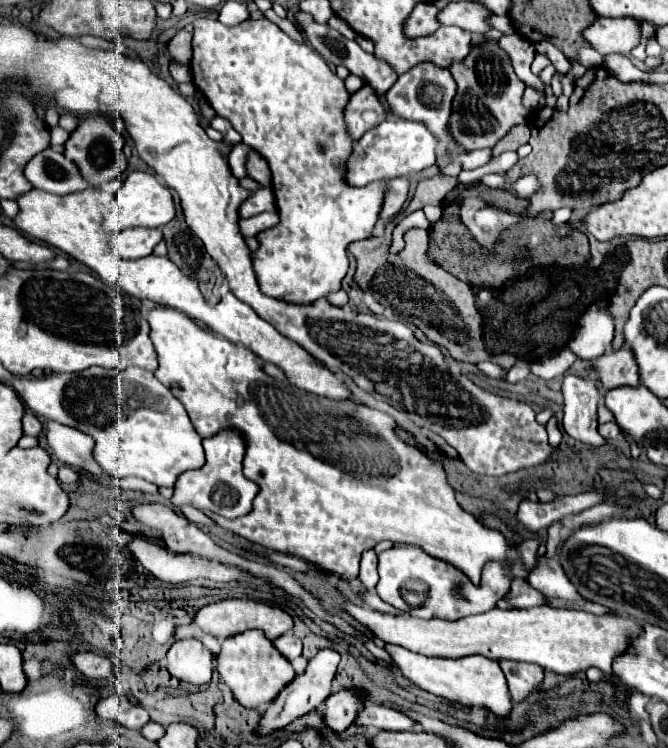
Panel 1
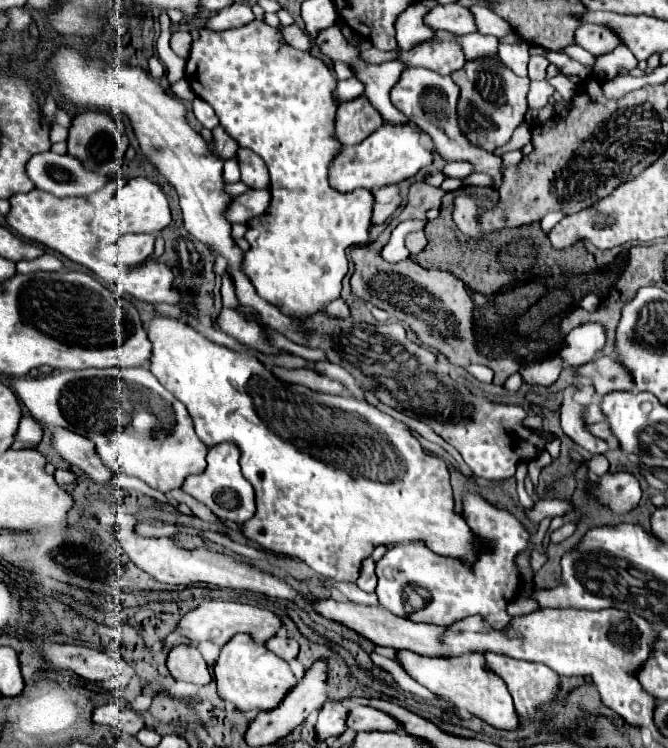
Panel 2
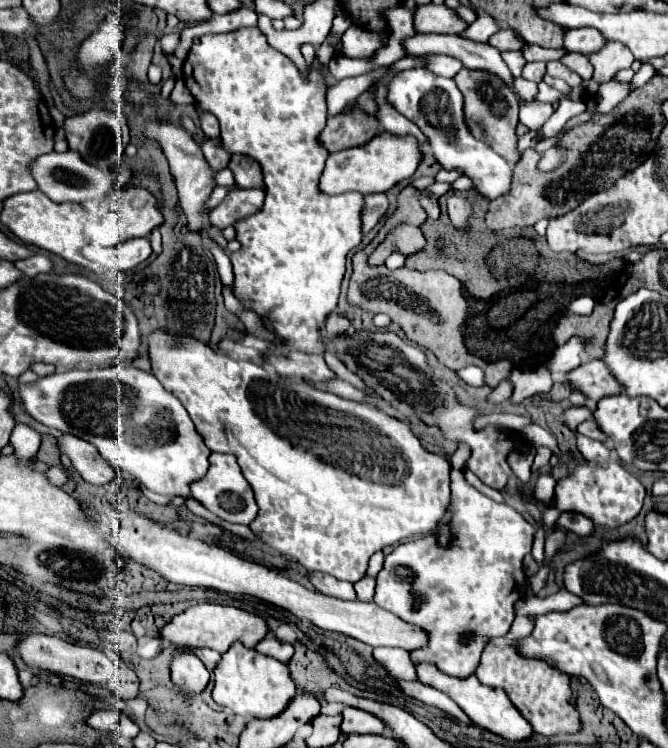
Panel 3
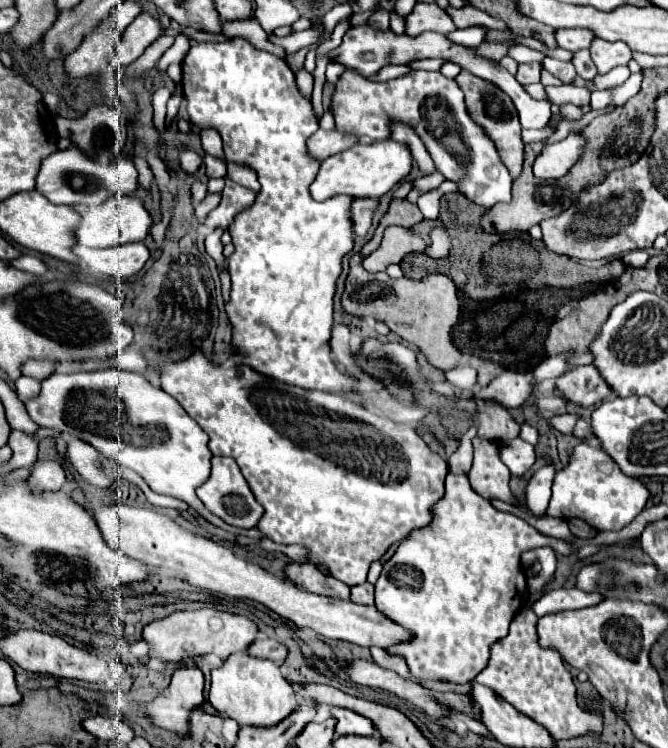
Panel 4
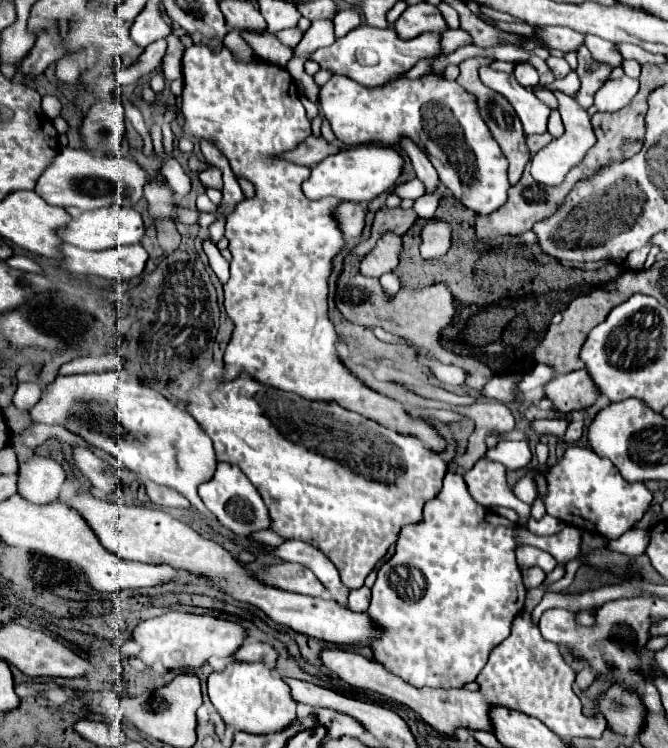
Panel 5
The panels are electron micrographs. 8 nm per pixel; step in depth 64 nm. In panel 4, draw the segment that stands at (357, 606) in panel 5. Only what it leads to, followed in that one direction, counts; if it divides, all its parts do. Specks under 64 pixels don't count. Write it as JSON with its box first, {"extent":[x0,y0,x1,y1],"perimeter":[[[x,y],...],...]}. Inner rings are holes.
{"extent":[352,582,374,604],"perimeter":[[[366,582],[360,586],[352,586],[352,598],[356,604],[374,604],[374,584]]]}

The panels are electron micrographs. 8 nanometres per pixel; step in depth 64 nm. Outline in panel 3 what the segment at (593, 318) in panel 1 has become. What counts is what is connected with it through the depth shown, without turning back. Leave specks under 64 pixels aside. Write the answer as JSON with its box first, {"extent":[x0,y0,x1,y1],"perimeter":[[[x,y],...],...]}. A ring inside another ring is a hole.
{"extent":[548,336,588,376],"perimeter":[[[574,336],[574,338],[570,338],[566,344],[562,344],[562,346],[554,352],[552,360],[548,362],[550,372],[552,372],[554,376],[562,372],[562,376],[564,376],[564,374],[568,374],[570,370],[574,370],[576,366],[580,366],[582,362],[586,362],[586,360],[588,360],[588,354],[586,354],[586,350],[584,350],[584,344],[586,344],[586,342],[588,342],[586,338]]]}

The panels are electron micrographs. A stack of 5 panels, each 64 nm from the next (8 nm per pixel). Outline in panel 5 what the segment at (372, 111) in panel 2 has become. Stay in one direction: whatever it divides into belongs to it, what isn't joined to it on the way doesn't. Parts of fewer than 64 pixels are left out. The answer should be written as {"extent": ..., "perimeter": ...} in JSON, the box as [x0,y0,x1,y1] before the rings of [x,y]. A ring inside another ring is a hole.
{"extent":[288,136,344,166],"perimeter":[[[308,136],[294,152],[288,152],[288,160],[294,160],[296,164],[306,164],[306,166],[316,166],[320,160],[324,160],[326,156],[330,154],[336,154],[340,152],[344,146],[334,140],[334,142],[328,142],[324,140],[322,136]]]}

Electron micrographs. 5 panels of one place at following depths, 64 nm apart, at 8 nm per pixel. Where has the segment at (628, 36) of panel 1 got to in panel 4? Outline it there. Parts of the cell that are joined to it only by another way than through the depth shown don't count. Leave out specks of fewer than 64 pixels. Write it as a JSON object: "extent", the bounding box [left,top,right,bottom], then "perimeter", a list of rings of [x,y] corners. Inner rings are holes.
{"extent":[556,28,594,52],"perimeter":[[[578,28],[578,30],[556,30],[556,40],[560,48],[566,48],[570,52],[578,52],[582,48],[590,48],[594,40],[594,32],[588,32],[588,28]]]}

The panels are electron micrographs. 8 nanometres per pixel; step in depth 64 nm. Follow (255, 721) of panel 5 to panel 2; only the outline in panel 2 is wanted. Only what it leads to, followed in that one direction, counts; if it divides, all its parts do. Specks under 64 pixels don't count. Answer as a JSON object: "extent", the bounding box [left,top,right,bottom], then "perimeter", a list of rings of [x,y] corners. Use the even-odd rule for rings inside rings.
{"extent":[214,634,298,712],"perimeter":[[[236,634],[232,640],[228,640],[228,644],[222,646],[220,658],[214,666],[214,674],[220,698],[232,702],[242,712],[272,710],[276,708],[276,704],[280,704],[284,694],[288,694],[288,690],[298,684],[288,662],[276,658],[274,652],[256,642],[250,634]]]}

